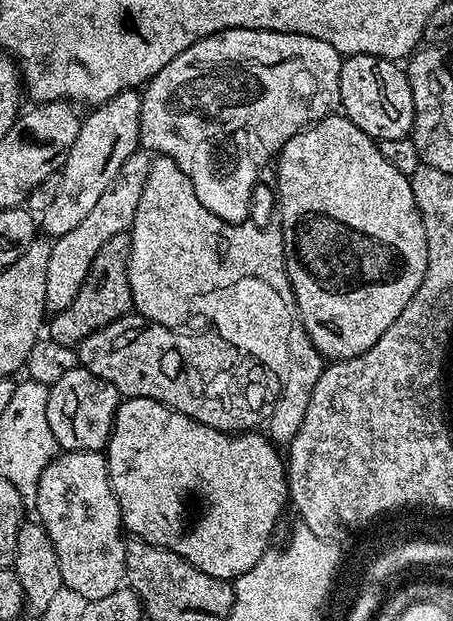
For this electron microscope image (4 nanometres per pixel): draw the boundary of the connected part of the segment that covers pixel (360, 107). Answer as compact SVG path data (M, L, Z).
M358 54L347 57L340 65L340 108L343 115L371 140L379 142L409 135L414 102L407 71L397 61L381 56Z

